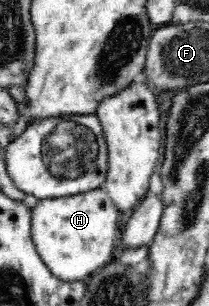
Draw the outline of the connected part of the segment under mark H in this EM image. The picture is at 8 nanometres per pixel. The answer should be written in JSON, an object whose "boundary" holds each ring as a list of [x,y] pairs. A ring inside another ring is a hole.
{"boundary":[[[103,187],[96,188],[83,194],[66,196],[56,199],[39,200],[31,209],[32,242],[48,270],[61,282],[71,283],[90,278],[99,268],[114,260],[114,242],[118,235],[119,209],[110,199]]]}

